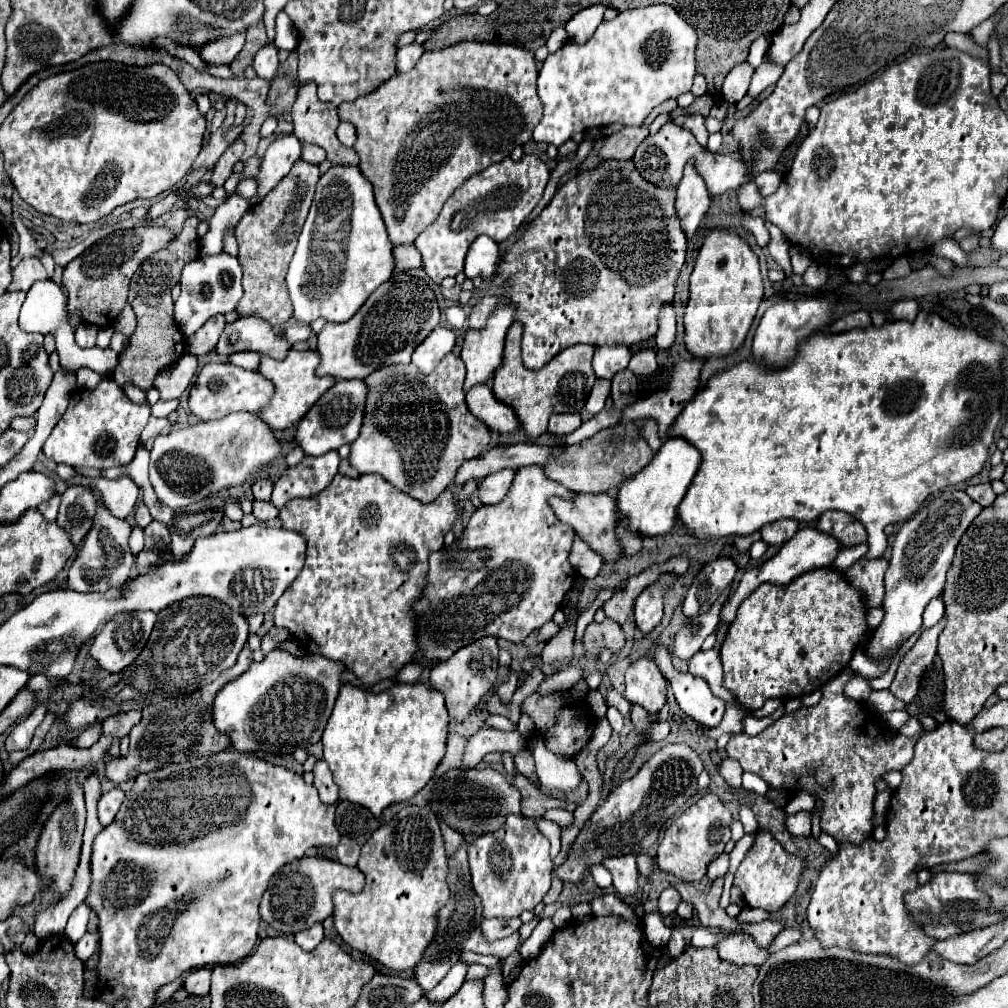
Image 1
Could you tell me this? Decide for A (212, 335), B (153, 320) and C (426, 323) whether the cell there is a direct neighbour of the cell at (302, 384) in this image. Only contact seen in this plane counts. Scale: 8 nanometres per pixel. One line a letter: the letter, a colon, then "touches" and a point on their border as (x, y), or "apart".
A: apart
B: apart
C: touches (318, 364)

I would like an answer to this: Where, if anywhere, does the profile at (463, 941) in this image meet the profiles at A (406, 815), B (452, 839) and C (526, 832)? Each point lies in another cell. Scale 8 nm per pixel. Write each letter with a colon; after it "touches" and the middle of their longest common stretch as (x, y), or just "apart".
A: touches (438, 913)
B: touches (459, 849)
C: touches (471, 881)

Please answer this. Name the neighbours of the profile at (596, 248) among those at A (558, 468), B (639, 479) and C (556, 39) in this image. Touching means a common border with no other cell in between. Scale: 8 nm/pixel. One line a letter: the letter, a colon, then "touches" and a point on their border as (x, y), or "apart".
A: apart
B: apart
C: apart

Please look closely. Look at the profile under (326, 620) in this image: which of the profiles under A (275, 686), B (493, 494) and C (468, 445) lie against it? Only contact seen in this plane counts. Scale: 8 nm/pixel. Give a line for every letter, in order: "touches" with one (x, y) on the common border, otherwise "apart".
A: touches (329, 658)
B: apart
C: touches (386, 481)

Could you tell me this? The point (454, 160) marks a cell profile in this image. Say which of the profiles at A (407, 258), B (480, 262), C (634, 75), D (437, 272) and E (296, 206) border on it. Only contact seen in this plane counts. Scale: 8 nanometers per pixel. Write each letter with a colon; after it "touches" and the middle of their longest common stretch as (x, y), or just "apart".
A: touches (403, 244)
B: apart
C: touches (542, 105)
D: touches (453, 193)
E: apart

